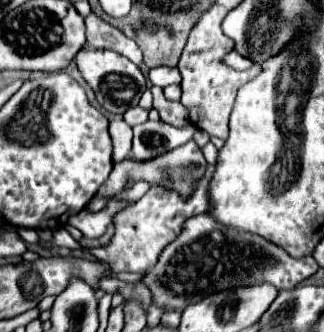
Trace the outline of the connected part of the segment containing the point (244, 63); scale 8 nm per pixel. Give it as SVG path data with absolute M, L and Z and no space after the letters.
M231 51L231 53L225 57L225 63L227 63L229 67L233 67L233 69L249 69L249 67L255 65L255 61L239 55L237 51Z

